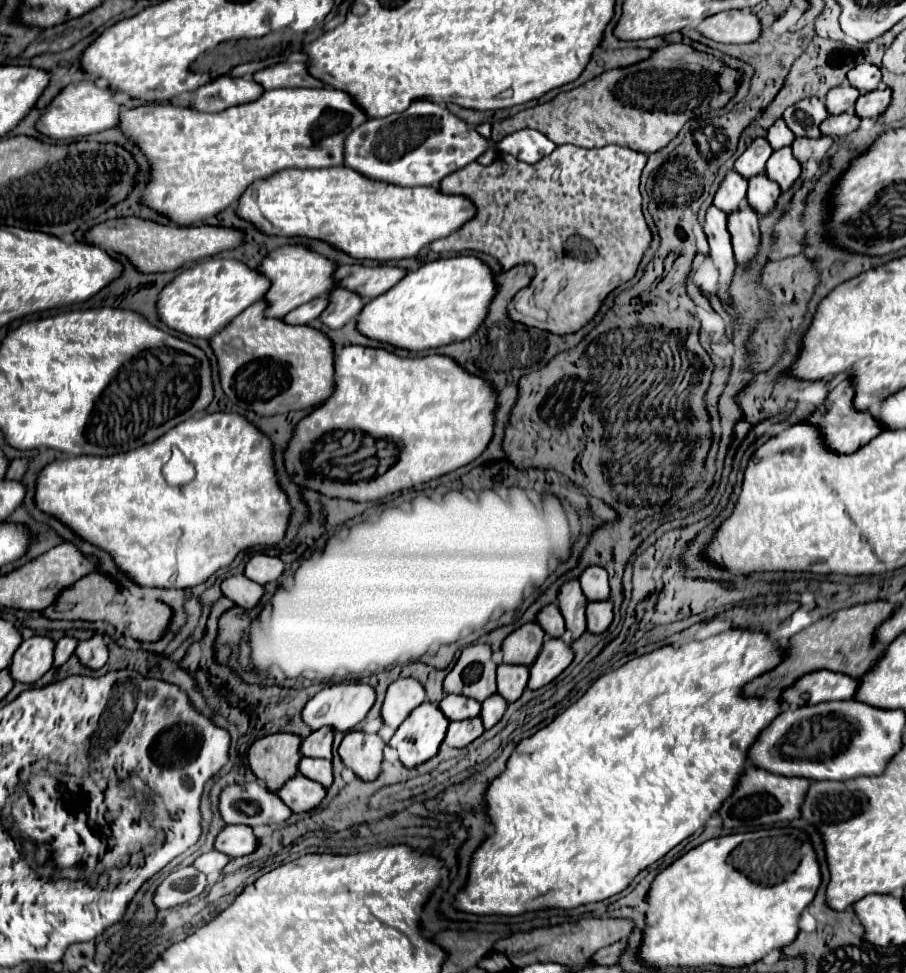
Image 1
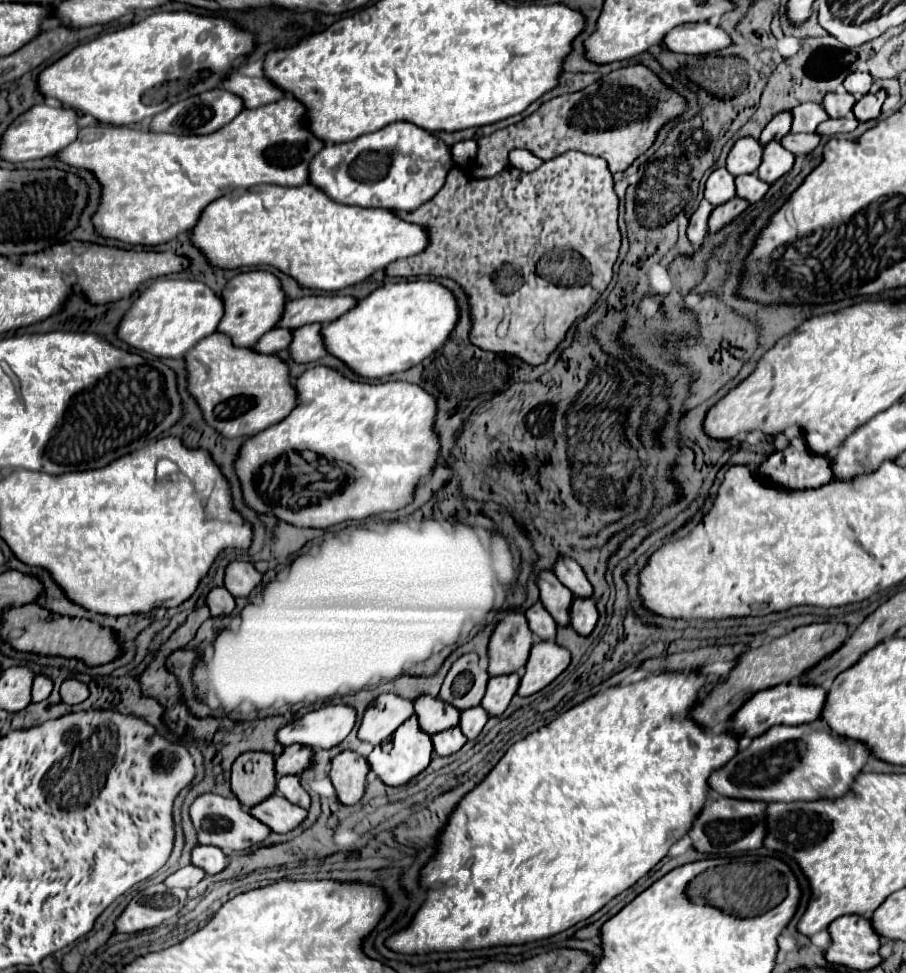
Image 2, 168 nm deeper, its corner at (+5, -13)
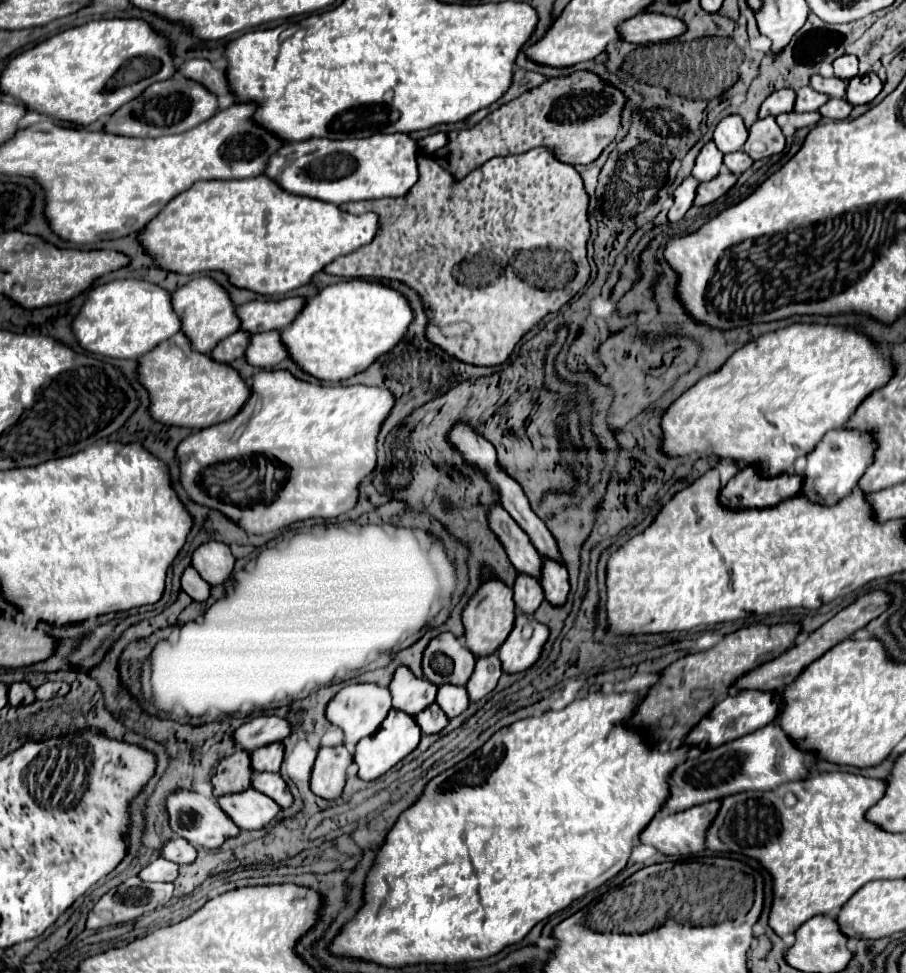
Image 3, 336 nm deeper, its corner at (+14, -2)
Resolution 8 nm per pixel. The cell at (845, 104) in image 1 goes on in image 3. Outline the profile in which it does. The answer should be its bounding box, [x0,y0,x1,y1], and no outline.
[810,74,846,98]

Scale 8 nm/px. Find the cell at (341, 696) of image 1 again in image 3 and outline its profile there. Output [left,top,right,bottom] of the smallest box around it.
[234,716,292,752]

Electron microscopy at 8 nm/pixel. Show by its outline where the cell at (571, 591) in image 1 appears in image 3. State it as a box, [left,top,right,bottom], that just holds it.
[486,504,542,578]

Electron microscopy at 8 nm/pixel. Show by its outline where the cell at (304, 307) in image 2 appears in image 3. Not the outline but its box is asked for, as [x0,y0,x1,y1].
[236,298,304,336]

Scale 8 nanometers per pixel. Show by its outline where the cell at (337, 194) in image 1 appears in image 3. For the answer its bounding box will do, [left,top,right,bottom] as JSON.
[138,176,378,296]

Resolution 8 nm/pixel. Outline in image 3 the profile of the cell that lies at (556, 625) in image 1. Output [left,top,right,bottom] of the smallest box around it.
[512,572,544,616]

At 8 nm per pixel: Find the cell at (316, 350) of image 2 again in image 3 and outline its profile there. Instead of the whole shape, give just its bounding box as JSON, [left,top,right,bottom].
[244,332,288,370]

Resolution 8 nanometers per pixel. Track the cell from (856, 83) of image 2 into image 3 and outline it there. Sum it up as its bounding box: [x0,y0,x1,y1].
[832,54,858,80]

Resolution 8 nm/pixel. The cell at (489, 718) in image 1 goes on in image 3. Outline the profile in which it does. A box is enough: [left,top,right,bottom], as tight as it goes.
[436,684,468,718]

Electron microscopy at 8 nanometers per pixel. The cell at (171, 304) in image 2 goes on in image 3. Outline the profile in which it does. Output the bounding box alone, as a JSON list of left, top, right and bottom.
[70,280,180,360]

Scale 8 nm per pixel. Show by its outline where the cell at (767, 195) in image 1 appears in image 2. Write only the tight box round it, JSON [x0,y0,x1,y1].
[735,175,769,203]

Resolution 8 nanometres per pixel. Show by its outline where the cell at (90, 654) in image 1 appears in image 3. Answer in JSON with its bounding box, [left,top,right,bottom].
[34,682,70,700]

